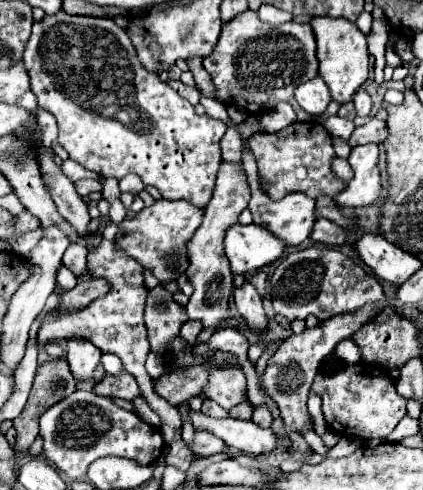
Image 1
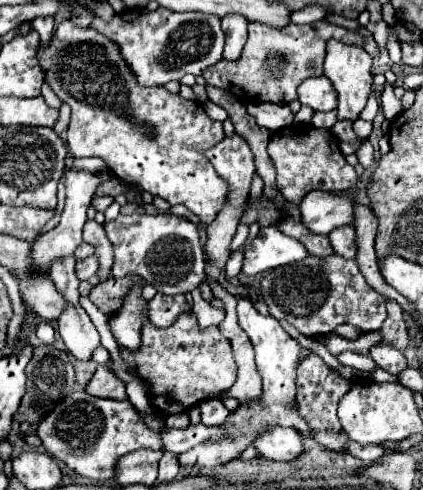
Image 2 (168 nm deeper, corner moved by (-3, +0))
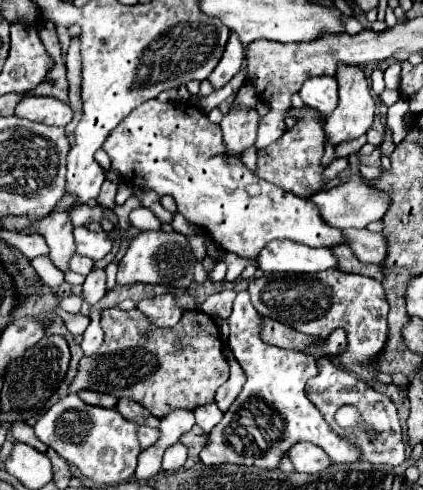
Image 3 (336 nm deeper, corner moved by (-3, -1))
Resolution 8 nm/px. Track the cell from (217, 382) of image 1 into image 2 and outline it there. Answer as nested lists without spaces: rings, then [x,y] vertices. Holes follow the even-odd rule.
[[[183,314],[171,330],[159,330],[153,324],[143,326],[143,344],[137,352],[123,350],[129,368],[149,384],[149,394],[157,410],[165,414],[187,412],[201,400],[229,390],[237,380],[237,364],[231,342],[217,330],[201,332],[193,314]]]

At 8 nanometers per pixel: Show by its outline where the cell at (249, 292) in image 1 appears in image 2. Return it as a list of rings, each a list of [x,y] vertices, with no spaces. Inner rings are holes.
[[[245,298],[239,300],[237,314],[239,314],[241,328],[247,332],[247,336],[255,348],[255,364],[263,378],[263,396],[259,402],[241,404],[235,412],[229,414],[227,440],[219,442],[219,446],[201,444],[195,450],[179,454],[179,466],[183,466],[183,468],[191,468],[197,464],[213,468],[217,464],[225,464],[225,462],[233,460],[251,444],[251,438],[257,432],[263,432],[267,426],[291,426],[291,428],[303,432],[305,436],[309,436],[309,426],[305,424],[303,418],[299,418],[297,404],[295,404],[295,370],[297,370],[299,362],[303,360],[303,356],[299,356],[299,344],[281,328],[281,324],[275,318],[259,314],[255,310],[255,306]]]

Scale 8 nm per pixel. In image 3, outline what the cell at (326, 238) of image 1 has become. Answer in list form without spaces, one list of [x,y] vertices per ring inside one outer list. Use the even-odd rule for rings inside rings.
[[[347,229],[343,231],[349,247],[363,263],[383,263],[383,255],[387,255],[387,239],[383,233],[371,233],[369,229]]]

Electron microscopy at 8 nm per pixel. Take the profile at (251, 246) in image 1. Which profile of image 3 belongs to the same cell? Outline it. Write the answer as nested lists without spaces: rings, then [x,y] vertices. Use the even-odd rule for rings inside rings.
[[[271,241],[257,257],[265,273],[319,273],[339,269],[331,249],[311,249],[295,241]]]

